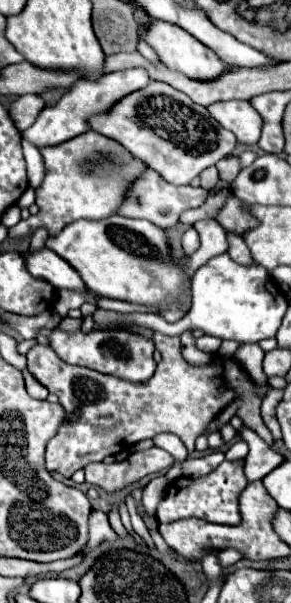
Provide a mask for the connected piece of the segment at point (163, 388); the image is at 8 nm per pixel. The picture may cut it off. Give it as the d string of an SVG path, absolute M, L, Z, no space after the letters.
M155 333L153 341L163 359L147 383L127 383L87 367L67 365L47 345L35 345L29 349L27 369L39 383L49 389L49 393L59 397L59 403L67 411L67 421L47 443L45 459L49 471L59 471L63 477L71 477L77 469L89 465L91 461L103 461L103 457L117 455L137 441L151 439L163 431L175 433L189 449L189 453L193 453L197 435L201 435L207 429L209 421L235 397L243 397L243 405L237 409L241 421L257 431L269 445L273 443L273 437L259 415L261 397L267 387L255 391L253 383L247 379L247 373L239 363L227 357L215 357L207 367L191 367L181 355L179 337L165 337Z

